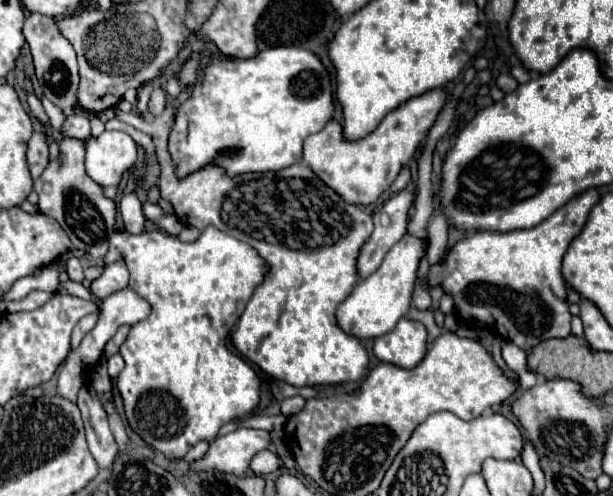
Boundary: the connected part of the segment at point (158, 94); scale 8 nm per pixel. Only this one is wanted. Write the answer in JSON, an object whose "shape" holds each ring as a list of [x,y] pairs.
{"shape":[[[155,88],[148,104],[149,112],[152,112],[152,114],[160,114],[164,110],[166,102],[165,91],[162,88]]]}

